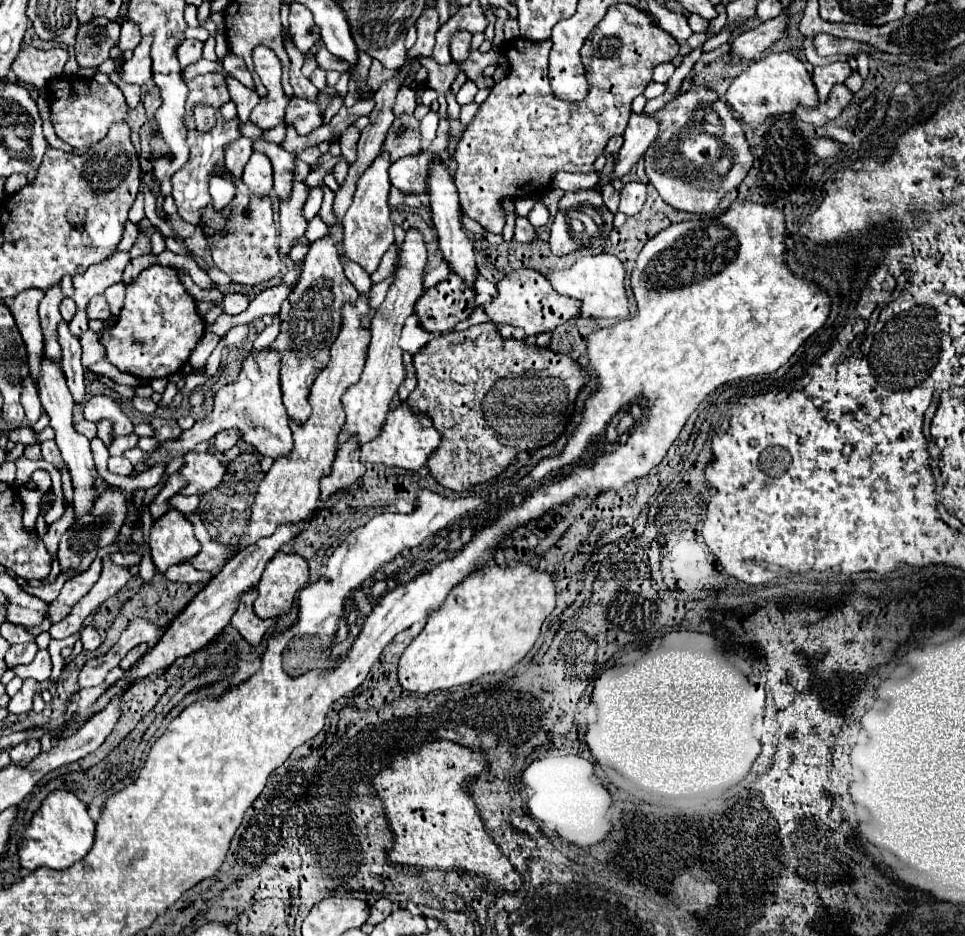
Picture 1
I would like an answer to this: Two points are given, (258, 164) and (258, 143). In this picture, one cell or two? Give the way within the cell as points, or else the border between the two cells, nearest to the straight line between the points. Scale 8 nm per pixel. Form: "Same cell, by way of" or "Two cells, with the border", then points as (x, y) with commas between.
Two cells, with the border (254, 151), (263, 153), (271, 161), (271, 166), (273, 169), (273, 196)

